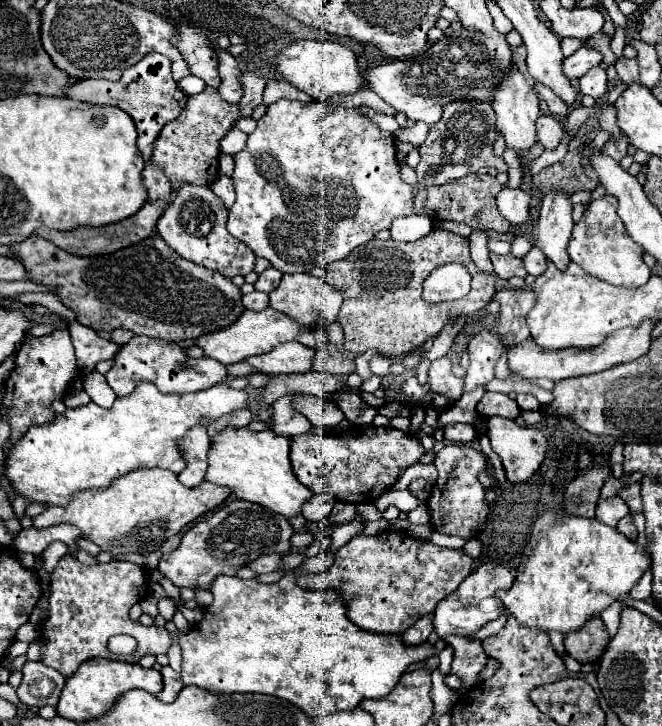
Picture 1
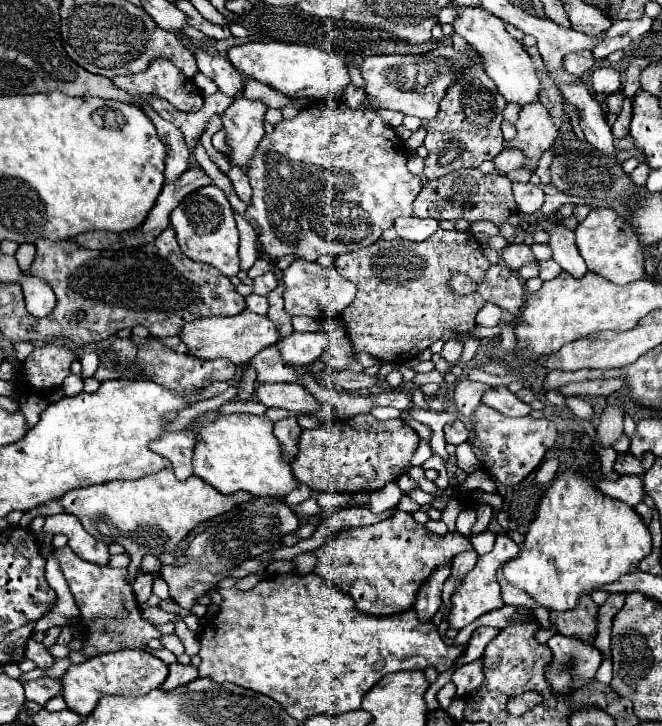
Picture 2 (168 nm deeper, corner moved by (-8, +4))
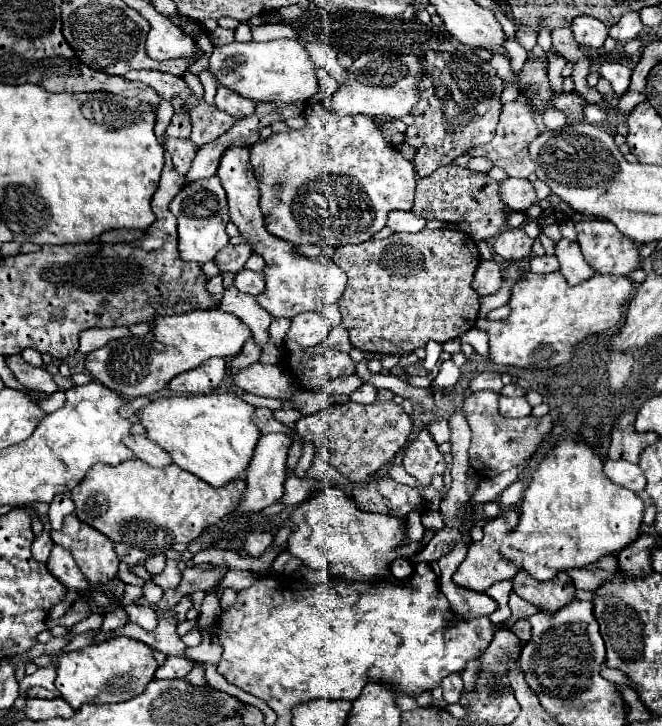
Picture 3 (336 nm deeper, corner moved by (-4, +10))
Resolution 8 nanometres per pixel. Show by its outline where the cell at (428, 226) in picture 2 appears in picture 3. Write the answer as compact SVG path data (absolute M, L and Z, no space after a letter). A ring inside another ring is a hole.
M391 212L387 220L387 226L393 232L419 232L425 228L425 224L427 220L415 216L413 212Z

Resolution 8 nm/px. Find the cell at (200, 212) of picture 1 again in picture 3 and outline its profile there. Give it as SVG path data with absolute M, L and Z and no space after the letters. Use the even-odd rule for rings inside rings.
M217 176L191 182L181 188L181 192L173 198L169 210L177 218L177 232L179 232L179 256L187 262L209 262L215 254L229 244L229 234L225 226L229 222L227 214L227 196Z

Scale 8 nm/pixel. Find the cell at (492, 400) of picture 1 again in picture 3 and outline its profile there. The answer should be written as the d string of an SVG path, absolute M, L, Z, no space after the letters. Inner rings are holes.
M501 396L499 398L499 412L503 416L509 416L509 418L521 418L521 416L529 416L531 414L531 406L527 404L525 398Z

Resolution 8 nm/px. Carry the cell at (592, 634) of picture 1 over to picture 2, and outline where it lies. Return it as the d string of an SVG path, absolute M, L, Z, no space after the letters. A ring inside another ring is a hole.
M583 594L579 598L579 604L573 610L567 610L567 612L551 610L549 620L551 620L553 628L557 628L557 632L563 636L595 640L597 610L599 610L599 606L591 600L591 596Z

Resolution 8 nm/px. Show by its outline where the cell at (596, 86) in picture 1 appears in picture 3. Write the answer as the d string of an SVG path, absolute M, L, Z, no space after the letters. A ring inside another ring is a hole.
M605 62L605 64L601 64L601 68L599 68L599 76L605 78L605 80L609 80L609 84L611 84L613 90L615 90L615 94L621 96L621 94L627 90L627 86L629 86L631 70L629 70L627 66L619 64L619 62Z

